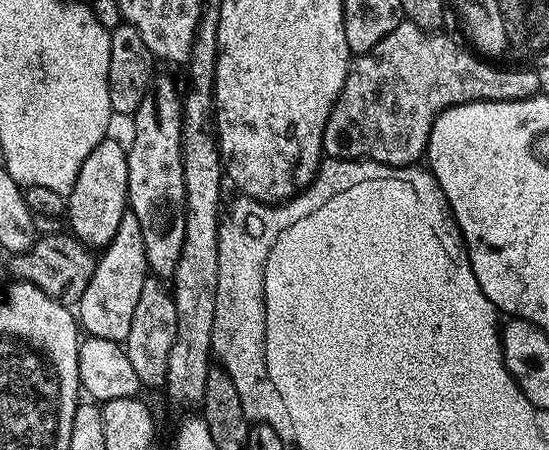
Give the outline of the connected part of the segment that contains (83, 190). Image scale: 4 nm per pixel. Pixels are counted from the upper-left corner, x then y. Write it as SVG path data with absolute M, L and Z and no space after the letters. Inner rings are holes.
M106 135L95 147L95 151L91 151L87 159L83 159L83 167L79 167L75 187L67 194L68 228L72 236L78 237L87 246L107 246L115 231L119 231L119 219L123 219L129 204L126 152L124 144L120 145L113 135Z

